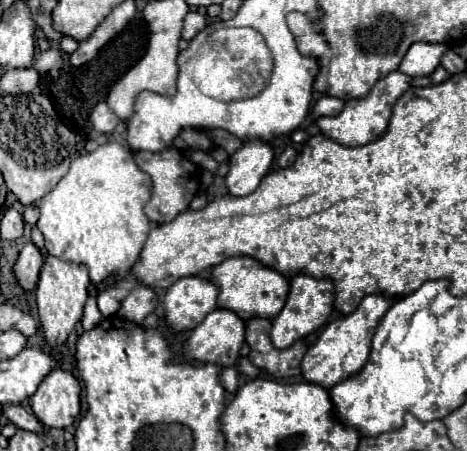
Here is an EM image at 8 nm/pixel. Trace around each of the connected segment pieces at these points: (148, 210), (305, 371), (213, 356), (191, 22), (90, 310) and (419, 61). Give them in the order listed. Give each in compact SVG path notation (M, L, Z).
M174 145L166 147L160 153L138 151L134 155L134 161L152 179L152 197L150 197L150 201L144 207L144 213L146 213L146 217L150 221L154 221L154 223L168 223L180 211L184 211L190 205L192 197L198 191L198 181L196 181L196 177L190 177L190 161L184 159L182 153Z
M366 295L352 315L334 319L322 331L318 341L304 355L304 359L302 359L302 375L304 375L304 379L310 381L310 383L318 383L318 385L330 389L336 383L344 381L346 377L358 373L364 367L364 363L368 361L372 335L374 335L374 331L376 331L376 327L380 323L380 319L386 315L388 307L392 307L392 303L396 303L396 297Z
M214 309L186 341L186 357L234 367L246 343L246 323L230 309Z
M190 11L186 17L184 17L184 29L182 29L182 37L186 41L192 41L196 37L198 31L202 31L206 27L206 17L200 15L198 11Z
M90 297L86 301L86 305L84 305L84 315L82 315L82 321L80 323L82 323L84 329L92 329L94 325L100 323L100 319L102 319L102 315L100 315L100 311L96 307L96 299Z
M416 41L408 47L402 63L398 65L398 71L410 75L410 77L422 77L432 75L434 69L440 63L442 53L446 51L446 43L424 43Z

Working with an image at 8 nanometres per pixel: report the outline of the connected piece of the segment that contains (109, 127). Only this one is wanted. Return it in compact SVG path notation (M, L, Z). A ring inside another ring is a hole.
M100 101L100 103L96 103L96 107L90 113L90 123L98 133L110 135L116 129L118 119L116 119L116 113L104 101Z

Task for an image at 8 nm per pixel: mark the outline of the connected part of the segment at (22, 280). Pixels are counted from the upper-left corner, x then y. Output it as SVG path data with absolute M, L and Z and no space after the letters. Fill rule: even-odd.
M28 241L22 247L22 251L20 251L20 255L12 267L12 275L18 283L18 287L34 289L36 281L38 281L40 267L42 267L42 253L38 251L38 247L32 241Z

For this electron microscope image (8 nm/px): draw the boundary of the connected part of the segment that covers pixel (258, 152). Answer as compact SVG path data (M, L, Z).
M250 139L230 157L230 173L226 175L226 187L230 195L252 193L262 177L268 173L274 161L274 151L268 141Z

